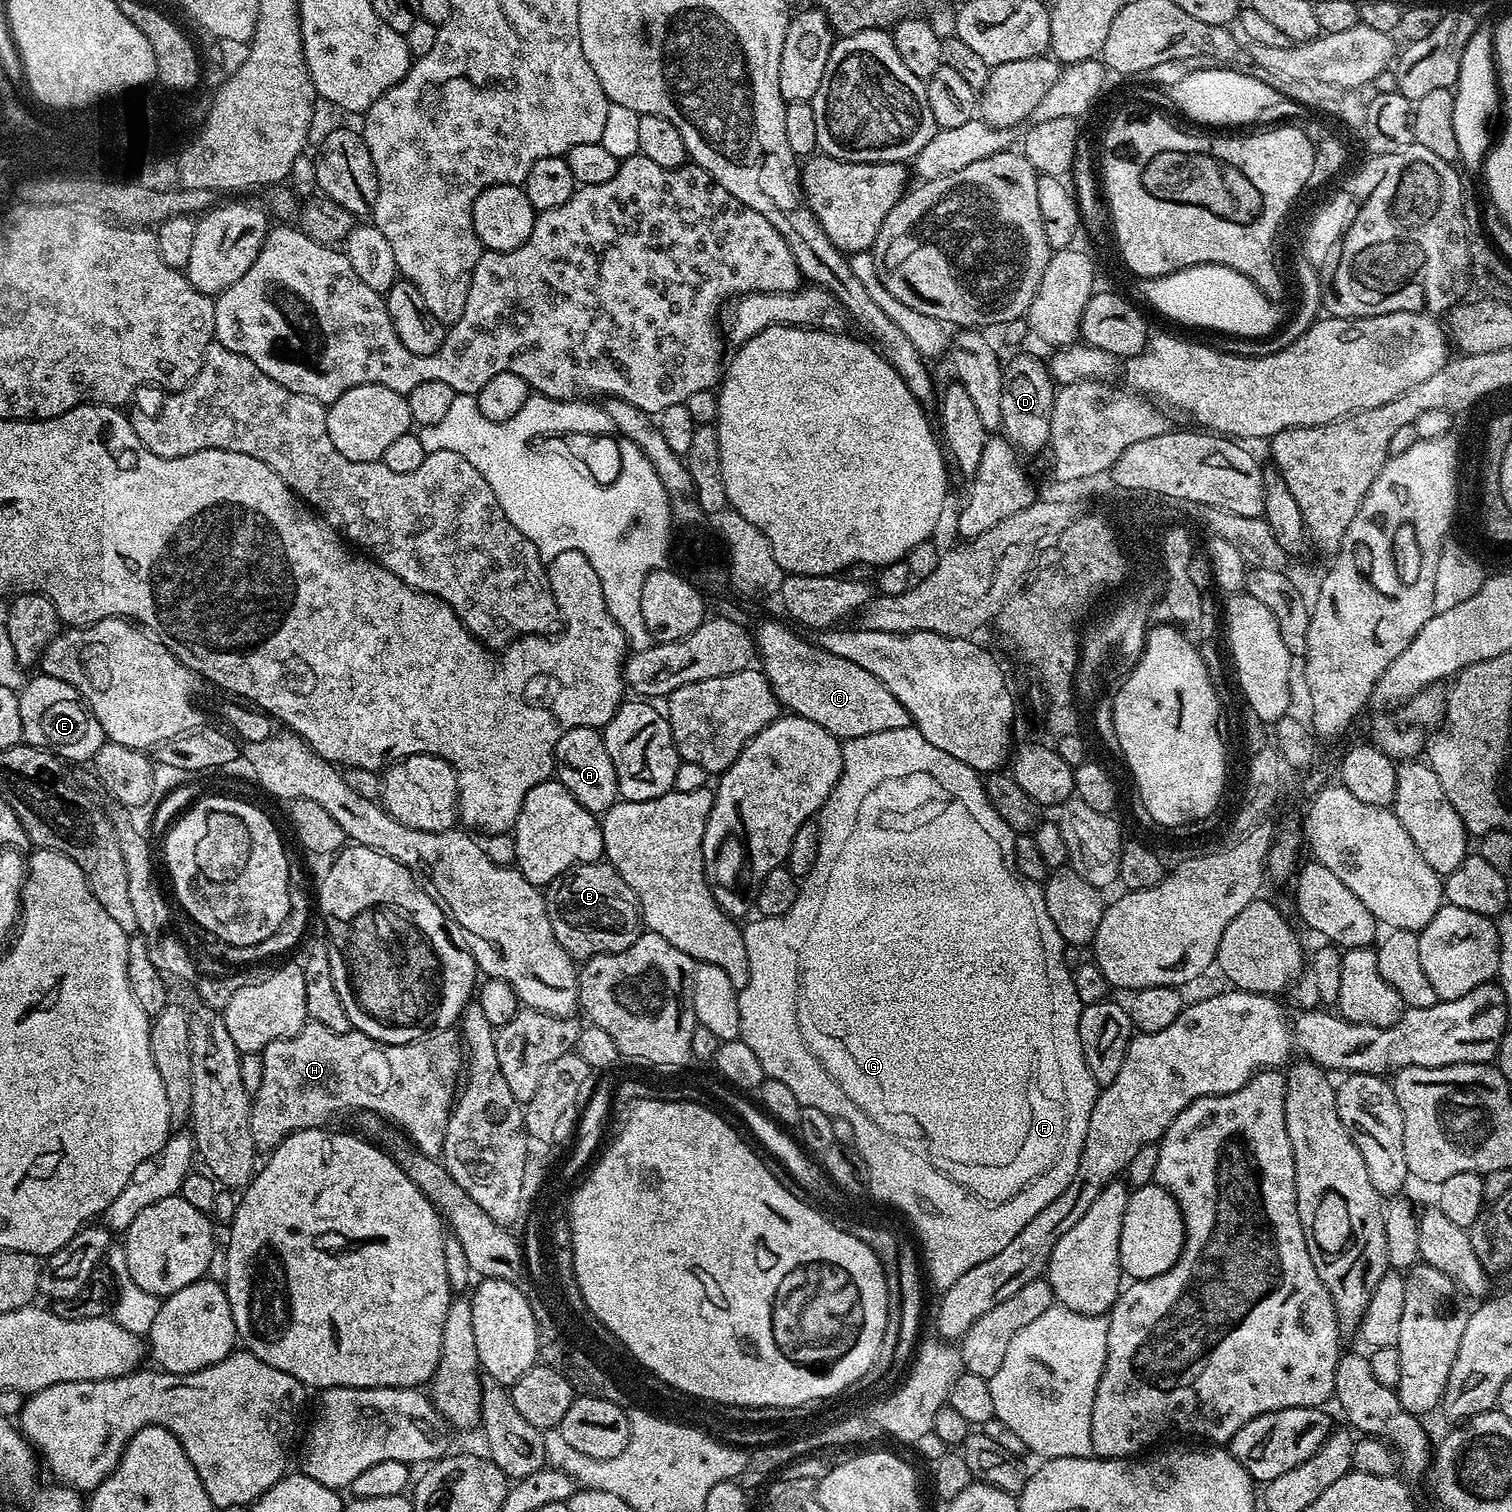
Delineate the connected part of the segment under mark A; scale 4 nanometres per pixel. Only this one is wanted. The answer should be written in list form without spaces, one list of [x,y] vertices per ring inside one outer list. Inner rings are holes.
[[[571,728],[558,738],[554,776],[586,810],[603,814],[618,802],[620,791],[614,762],[610,762],[603,735],[595,728]]]

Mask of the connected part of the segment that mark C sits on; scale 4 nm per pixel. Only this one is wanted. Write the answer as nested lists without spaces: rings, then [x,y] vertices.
[[[762,621],[754,628],[754,639],[759,667],[770,682],[781,705],[793,716],[810,718],[810,722],[818,722],[818,726],[830,730],[830,734],[834,734],[837,740],[847,742],[854,738],[862,738],[866,734],[898,730],[912,724],[906,706],[902,706],[902,702],[898,702],[898,698],[894,698],[894,694],[890,694],[890,690],[886,690],[886,686],[882,686],[882,682],[878,682],[874,674],[870,674],[870,670],[862,670],[862,666],[854,666],[854,662],[806,642],[799,631],[791,632],[782,621]]]

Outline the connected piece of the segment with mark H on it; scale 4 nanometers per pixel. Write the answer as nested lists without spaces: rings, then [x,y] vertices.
[[[309,1022],[291,1038],[270,1042],[262,1055],[262,1086],[258,1086],[252,1096],[250,1114],[253,1145],[275,1146],[291,1132],[298,1132],[301,1128],[319,1128],[328,1122],[324,1120],[339,1112],[364,1112],[391,1122],[422,1154],[439,1157],[443,1153],[446,1126],[466,1064],[459,1031],[433,1030],[409,1044],[387,1044],[355,1030],[335,1032]]]

